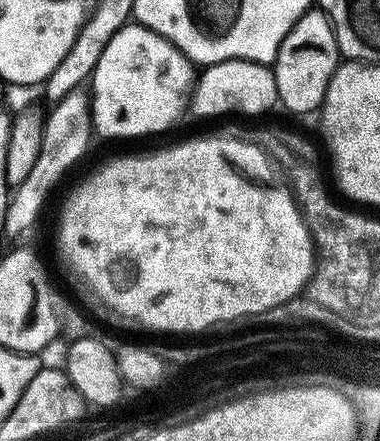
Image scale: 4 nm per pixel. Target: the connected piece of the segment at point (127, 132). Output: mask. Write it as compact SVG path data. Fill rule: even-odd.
M127 25L121 27L120 30L112 37L112 41L108 41L108 45L104 49L104 53L100 53L98 63L94 67L94 73L88 83L89 91L89 113L92 124L92 131L95 136L103 135L106 139L138 139L141 135L158 135L161 131L166 131L178 119L178 114L184 111L184 102L187 100L188 92L191 90L192 84L196 79L195 68L190 61L179 55L178 51L166 39L160 37L155 31L149 31L141 25Z

